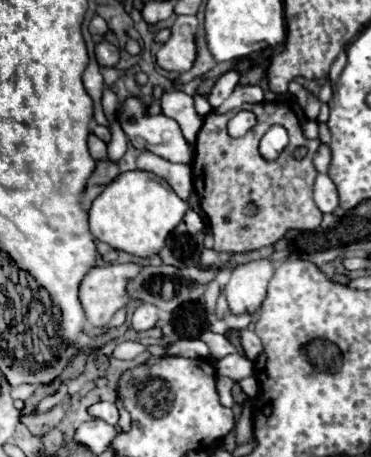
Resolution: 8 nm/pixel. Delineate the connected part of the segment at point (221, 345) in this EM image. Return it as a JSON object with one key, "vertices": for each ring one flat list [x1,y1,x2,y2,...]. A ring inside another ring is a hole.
{"vertices":[[204,329,204,333,202,333,200,339,204,339,208,343,210,355,214,355,214,359,222,359,228,353,236,353,236,347,224,335,214,335,208,329]]}

